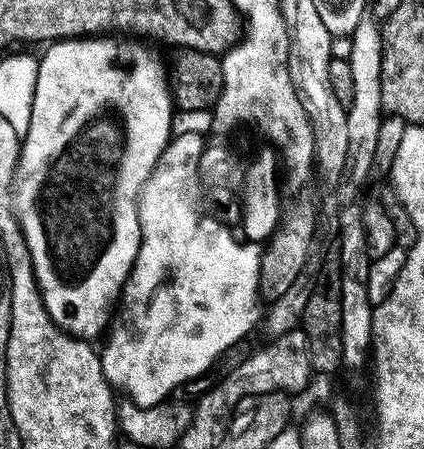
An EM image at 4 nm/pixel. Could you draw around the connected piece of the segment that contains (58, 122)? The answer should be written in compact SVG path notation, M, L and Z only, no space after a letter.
M77 37L54 41L45 48L46 56L41 56L38 64L38 80L36 93L32 105L32 117L28 125L28 133L21 140L16 172L16 217L20 222L22 232L26 238L30 256L33 259L34 272L38 277L38 287L42 291L42 300L55 324L69 335L76 335L79 339L94 341L98 334L101 336L107 330L112 319L113 308L119 302L122 287L126 278L134 267L134 258L138 255L138 246L142 244L142 222L138 216L138 205L142 191L158 166L161 153L128 153L126 135L130 133L128 121L152 121L148 119L148 99L136 97L136 87L128 81L132 75L126 75L126 69L134 67L134 59L140 59L144 54L142 46L131 39L106 39L110 37Z

